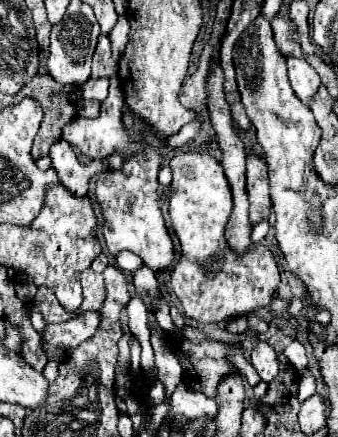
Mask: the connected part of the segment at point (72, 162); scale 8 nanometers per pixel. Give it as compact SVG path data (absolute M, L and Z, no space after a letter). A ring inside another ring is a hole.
M57 141L51 147L49 153L51 161L53 161L53 169L57 171L61 183L75 193L77 197L87 195L89 191L89 179L93 175L99 175L108 170L108 163L106 159L95 159L89 165L81 165L73 147L67 141Z

